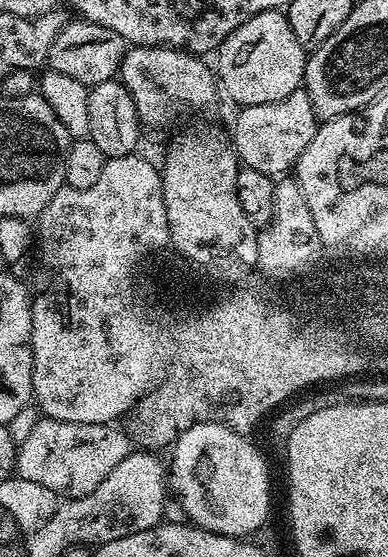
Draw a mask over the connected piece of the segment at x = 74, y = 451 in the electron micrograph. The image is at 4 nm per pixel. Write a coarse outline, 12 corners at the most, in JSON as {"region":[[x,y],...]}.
{"region":[[43,416],[16,473],[83,497],[132,451],[113,424]]}

